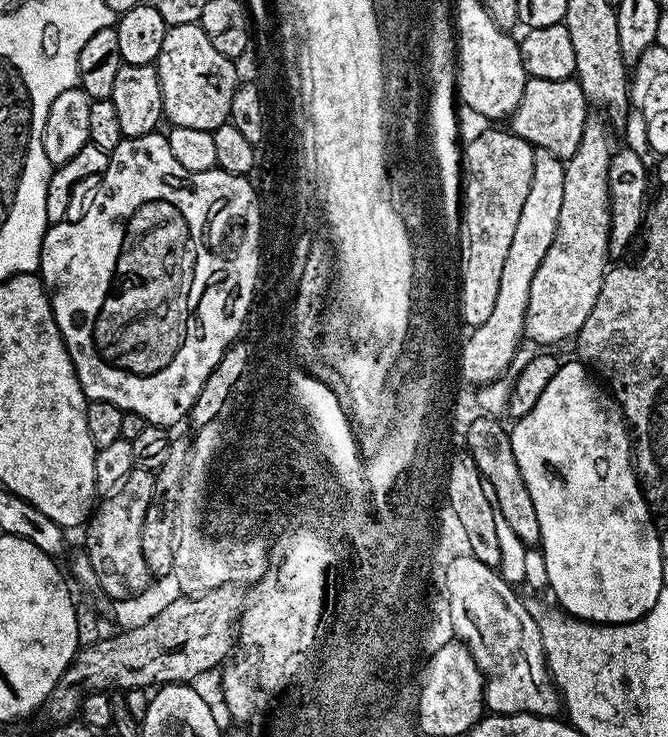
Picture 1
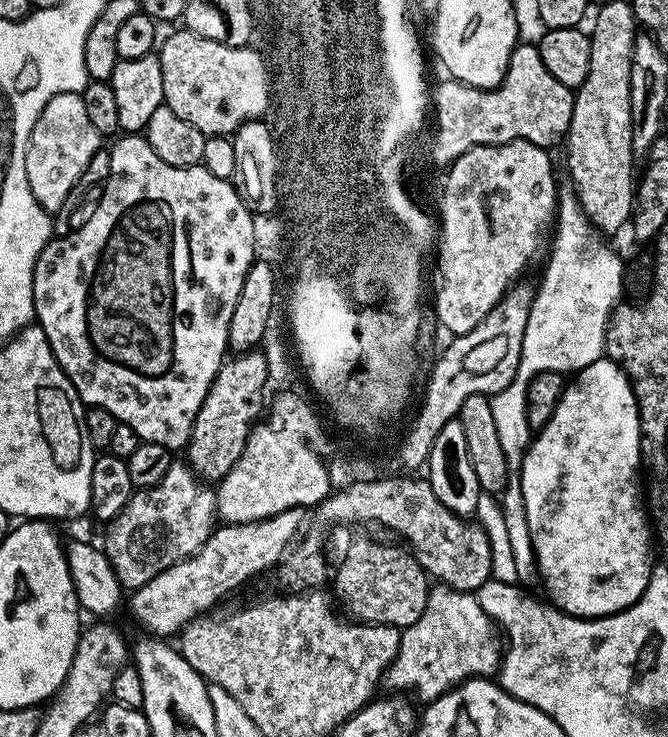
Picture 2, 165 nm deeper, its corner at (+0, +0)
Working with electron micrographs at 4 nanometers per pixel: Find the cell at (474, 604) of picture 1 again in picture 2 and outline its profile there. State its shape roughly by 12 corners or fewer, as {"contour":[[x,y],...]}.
{"contour":[[428,593],[382,681],[437,700],[495,677],[497,625],[475,595]]}

